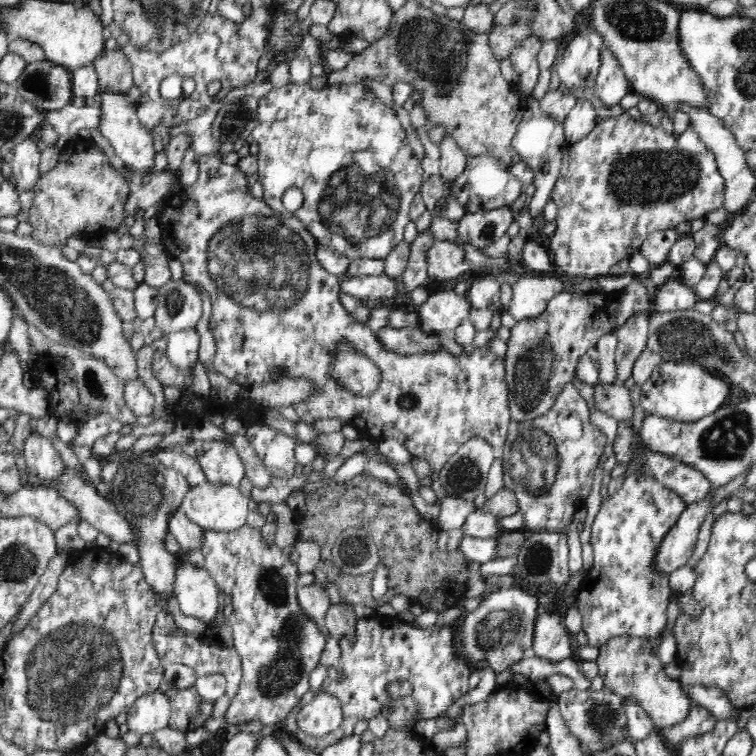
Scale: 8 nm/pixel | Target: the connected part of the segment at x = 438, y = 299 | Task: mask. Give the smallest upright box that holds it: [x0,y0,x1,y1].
[417,290,471,333]

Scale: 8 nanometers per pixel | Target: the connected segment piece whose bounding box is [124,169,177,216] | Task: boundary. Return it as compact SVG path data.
M165 169L151 177L150 183L140 188L135 188L127 197L124 203L124 210L127 216L136 215L138 210L148 209L149 206L158 203L161 199L169 198L170 189L174 186L174 181L170 170Z

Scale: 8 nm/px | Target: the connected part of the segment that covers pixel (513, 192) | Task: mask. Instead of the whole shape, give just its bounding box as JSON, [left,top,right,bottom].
[452,156,525,213]

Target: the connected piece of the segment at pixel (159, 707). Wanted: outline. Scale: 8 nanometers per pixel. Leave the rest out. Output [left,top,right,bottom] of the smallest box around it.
[127,691,171,736]

